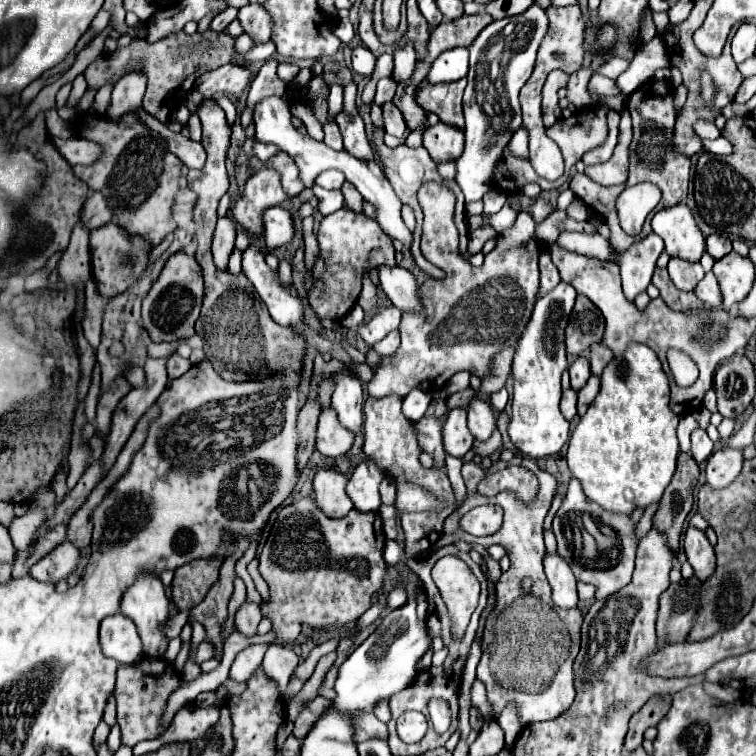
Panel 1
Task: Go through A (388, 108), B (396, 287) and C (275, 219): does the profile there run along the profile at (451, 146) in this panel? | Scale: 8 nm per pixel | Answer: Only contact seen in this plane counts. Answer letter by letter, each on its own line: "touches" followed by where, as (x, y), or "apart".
A: apart
B: apart
C: apart

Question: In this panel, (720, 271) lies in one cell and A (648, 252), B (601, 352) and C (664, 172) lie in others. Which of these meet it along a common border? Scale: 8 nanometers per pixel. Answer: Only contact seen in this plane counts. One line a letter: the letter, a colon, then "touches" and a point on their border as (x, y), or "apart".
A: apart
B: apart
C: apart

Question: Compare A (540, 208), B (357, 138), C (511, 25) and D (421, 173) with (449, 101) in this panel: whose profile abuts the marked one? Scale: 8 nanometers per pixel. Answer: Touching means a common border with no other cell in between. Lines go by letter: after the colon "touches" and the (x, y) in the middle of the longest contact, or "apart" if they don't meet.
A: apart
B: apart
C: touches (462, 104)
D: apart

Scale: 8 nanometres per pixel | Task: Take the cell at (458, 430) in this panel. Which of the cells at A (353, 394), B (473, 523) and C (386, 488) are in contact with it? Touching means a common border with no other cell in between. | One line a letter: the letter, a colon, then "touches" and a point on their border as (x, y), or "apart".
A: apart
B: apart
C: apart

